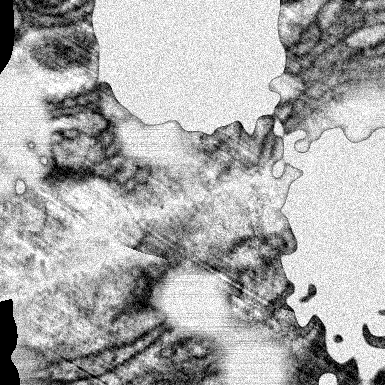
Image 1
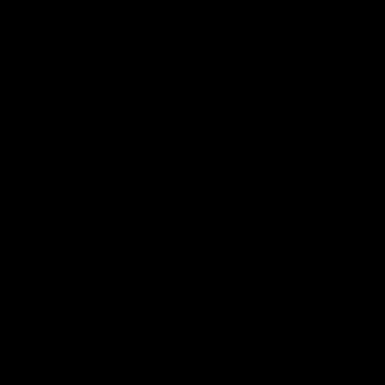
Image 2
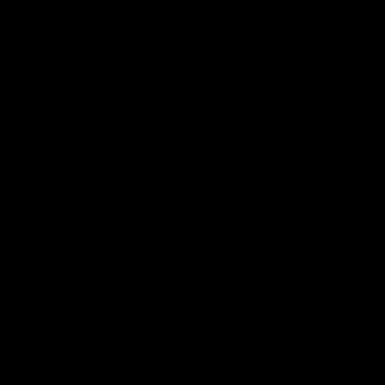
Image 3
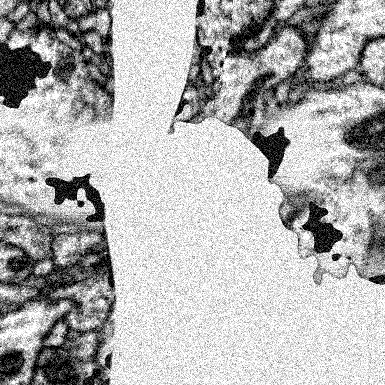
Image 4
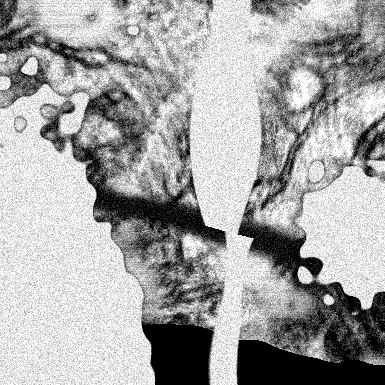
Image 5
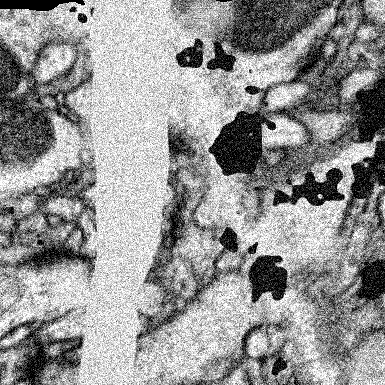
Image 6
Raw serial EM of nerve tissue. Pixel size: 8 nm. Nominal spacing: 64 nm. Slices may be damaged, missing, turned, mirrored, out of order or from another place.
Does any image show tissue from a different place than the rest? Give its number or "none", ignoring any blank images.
4

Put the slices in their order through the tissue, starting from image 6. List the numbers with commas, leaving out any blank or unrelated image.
6, 1, 5

